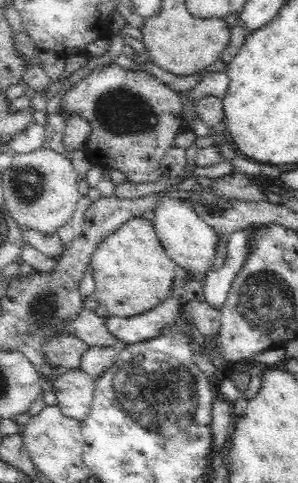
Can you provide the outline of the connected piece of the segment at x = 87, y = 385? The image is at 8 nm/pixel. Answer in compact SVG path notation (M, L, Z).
M69 369L66 374L57 374L51 382L51 392L63 416L79 422L90 411L93 402L94 378L79 369Z

